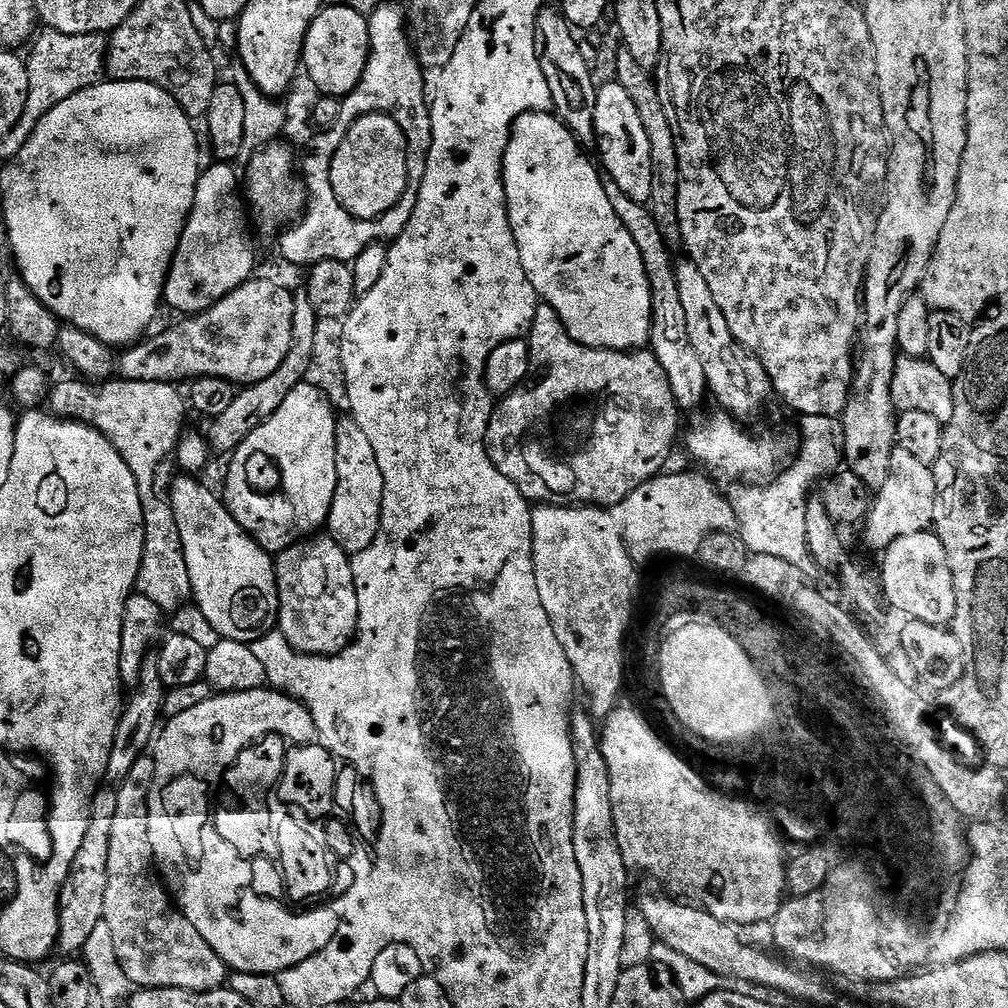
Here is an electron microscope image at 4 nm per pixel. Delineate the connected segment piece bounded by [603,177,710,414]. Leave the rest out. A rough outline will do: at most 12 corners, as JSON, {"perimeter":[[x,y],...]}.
{"perimeter":[[605,177],[652,283],[650,351],[681,413],[709,399],[661,221]]}

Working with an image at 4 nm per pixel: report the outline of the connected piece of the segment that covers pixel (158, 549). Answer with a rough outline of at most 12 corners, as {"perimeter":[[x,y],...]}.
{"perimeter":[[64,380],[57,417],[103,433],[140,487],[146,550],[136,592],[166,614],[192,599],[160,463],[186,396],[174,384]]}

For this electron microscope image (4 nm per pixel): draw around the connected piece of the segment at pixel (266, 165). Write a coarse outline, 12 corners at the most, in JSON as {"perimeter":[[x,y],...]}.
{"perimeter":[[273,142],[246,172],[255,227],[272,236],[309,206],[298,156]]}

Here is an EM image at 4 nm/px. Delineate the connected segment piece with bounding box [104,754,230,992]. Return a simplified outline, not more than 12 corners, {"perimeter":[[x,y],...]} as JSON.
{"perimeter":[[154,758],[118,790],[104,923],[142,988],[225,987],[227,964],[164,887]]}

